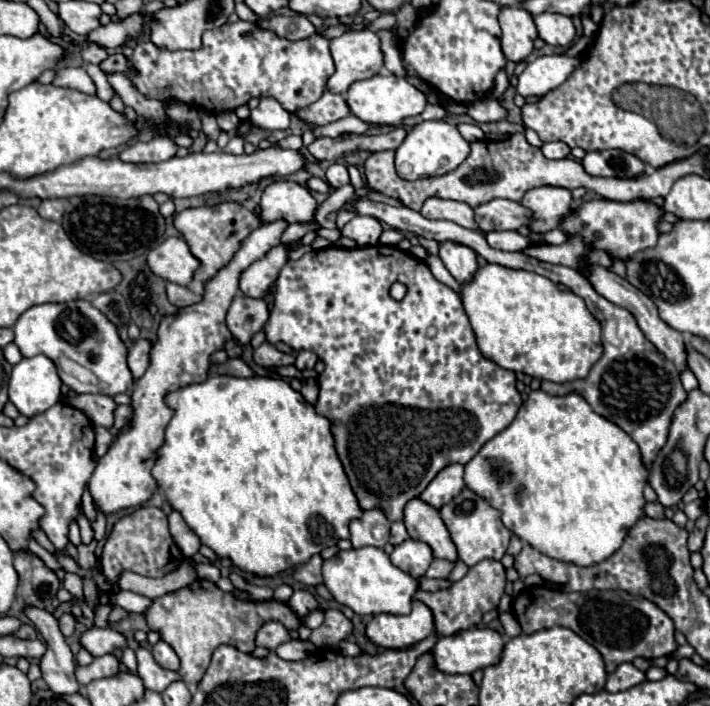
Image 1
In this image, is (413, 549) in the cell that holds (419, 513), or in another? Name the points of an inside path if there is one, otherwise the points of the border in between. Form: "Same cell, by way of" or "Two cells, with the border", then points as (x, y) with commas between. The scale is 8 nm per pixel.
Two cells, with the border (409, 537), (429, 544), (435, 558)

